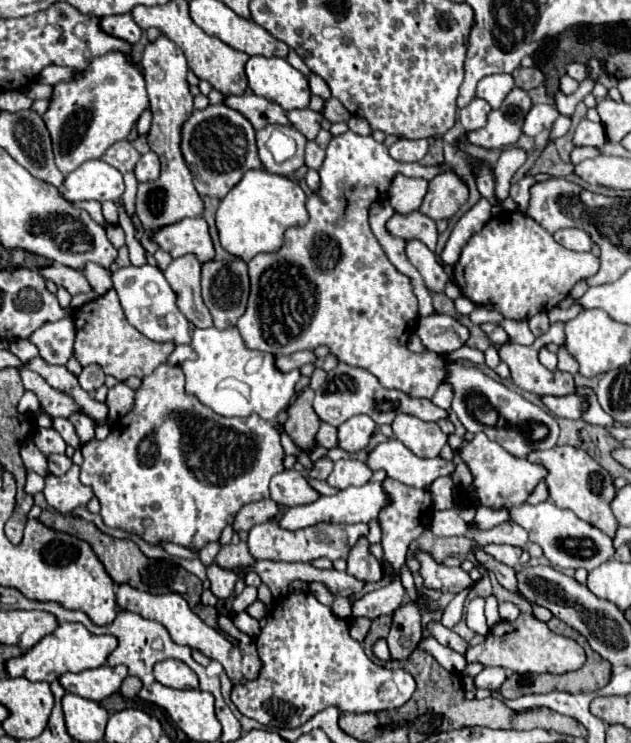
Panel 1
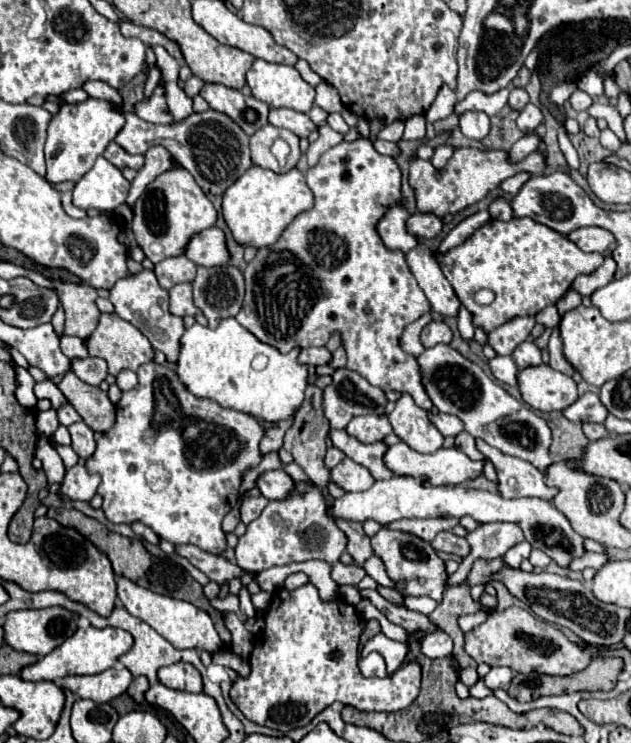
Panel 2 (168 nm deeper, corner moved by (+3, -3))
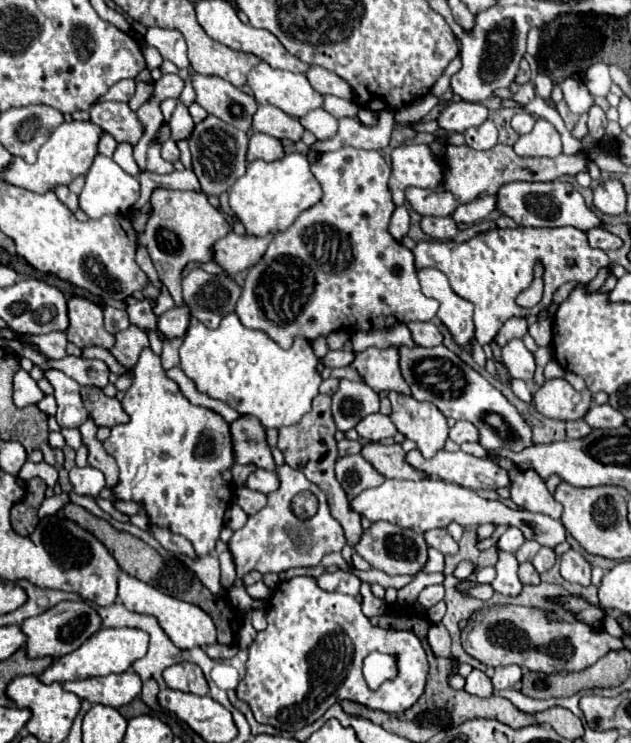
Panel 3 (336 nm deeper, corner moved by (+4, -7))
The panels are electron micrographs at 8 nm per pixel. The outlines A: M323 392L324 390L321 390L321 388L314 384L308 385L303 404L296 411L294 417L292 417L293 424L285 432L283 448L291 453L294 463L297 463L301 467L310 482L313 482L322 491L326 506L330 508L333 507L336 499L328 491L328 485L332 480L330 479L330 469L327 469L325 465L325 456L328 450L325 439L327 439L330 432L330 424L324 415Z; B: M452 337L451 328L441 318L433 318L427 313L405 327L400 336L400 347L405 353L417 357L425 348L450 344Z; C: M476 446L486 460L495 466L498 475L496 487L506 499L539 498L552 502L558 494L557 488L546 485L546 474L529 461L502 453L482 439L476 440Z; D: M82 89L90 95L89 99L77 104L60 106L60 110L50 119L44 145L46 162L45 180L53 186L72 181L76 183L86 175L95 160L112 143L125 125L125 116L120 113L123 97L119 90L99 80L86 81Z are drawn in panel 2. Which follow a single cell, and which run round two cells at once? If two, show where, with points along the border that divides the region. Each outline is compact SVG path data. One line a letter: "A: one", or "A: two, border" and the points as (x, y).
A: one
B: two, border (433, 319), (419, 334), (420, 342), (426, 347)
C: one
D: two, border (90, 97), (103, 98), (113, 102), (118, 107)

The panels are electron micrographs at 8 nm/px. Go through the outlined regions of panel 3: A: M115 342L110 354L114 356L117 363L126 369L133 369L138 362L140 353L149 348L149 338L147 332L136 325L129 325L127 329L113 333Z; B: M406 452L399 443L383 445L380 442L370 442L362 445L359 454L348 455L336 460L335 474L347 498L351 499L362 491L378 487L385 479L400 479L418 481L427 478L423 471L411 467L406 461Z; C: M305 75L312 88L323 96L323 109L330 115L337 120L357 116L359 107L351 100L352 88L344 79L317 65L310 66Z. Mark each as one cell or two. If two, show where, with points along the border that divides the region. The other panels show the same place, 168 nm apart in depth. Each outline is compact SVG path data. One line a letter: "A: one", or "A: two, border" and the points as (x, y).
A: one
B: two, border (358, 454), (361, 454), (385, 478)
C: two, border (322, 95), (333, 94), (350, 100)

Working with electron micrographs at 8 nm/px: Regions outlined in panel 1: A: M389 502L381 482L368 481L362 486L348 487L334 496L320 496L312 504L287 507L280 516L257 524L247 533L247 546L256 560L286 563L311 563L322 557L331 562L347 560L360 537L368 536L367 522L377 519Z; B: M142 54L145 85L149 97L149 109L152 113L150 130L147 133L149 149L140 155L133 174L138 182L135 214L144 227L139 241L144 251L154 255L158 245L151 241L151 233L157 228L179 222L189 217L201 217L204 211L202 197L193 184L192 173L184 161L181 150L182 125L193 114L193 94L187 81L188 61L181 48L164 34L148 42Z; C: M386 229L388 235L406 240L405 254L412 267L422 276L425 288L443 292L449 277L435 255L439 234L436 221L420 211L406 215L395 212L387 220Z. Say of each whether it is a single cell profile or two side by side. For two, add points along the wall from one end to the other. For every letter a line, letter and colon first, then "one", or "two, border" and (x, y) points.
A: two, border (279, 516), (278, 524), (291, 531), (320, 522), (366, 523)
B: two, border (148, 150), (157, 156), (160, 173), (154, 180), (138, 183)
C: two, border (406, 240), (408, 238), (419, 239), (434, 254)

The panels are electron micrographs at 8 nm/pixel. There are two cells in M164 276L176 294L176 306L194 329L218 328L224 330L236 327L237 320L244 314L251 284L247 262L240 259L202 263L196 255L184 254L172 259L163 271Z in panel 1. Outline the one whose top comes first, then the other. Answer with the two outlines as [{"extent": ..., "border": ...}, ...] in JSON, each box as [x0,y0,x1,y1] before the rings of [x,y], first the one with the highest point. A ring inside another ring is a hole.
[{"extent":[163,254,213,329],"border":[[[184,254],[172,259],[163,271],[176,294],[176,306],[194,329],[213,328],[213,318],[201,296],[202,261],[196,255]]]},{"extent":[201,258,250,330],"border":[[[233,258],[227,261],[212,259],[211,262],[202,264],[201,296],[213,318],[215,328],[224,330],[236,327],[237,320],[246,310],[250,289],[247,262]]]}]

